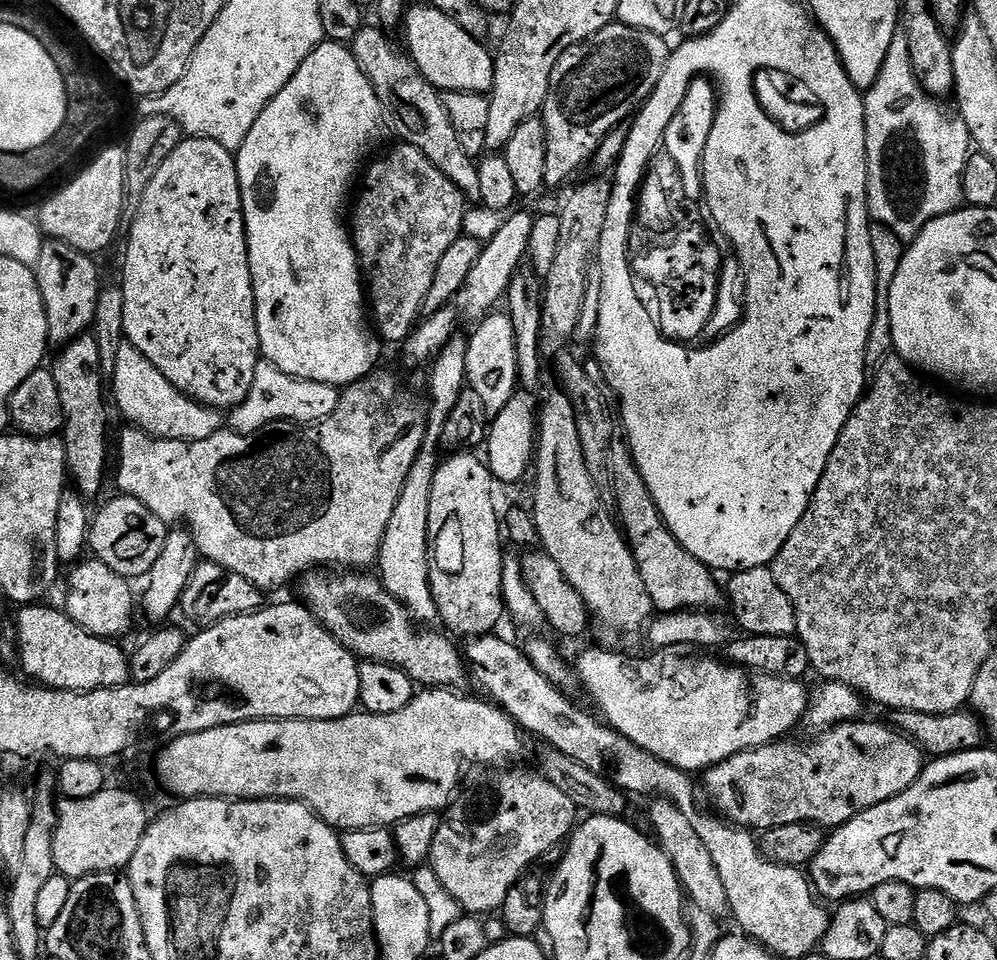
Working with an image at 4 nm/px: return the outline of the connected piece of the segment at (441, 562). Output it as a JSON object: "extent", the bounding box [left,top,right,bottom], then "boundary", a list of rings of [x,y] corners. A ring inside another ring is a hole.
{"extent":[428,450,506,638],"boundary":[[[468,450],[449,456],[452,456],[449,460],[441,459],[437,463],[434,486],[430,490],[428,577],[439,623],[444,623],[443,627],[453,637],[475,638],[495,633],[500,619],[506,616],[506,553],[500,549],[502,516],[496,513],[496,504],[492,501],[494,481],[487,463]]]}

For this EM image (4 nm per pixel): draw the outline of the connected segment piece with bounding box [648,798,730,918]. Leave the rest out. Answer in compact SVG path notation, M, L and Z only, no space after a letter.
M656 798L649 804L652 805L648 808L648 820L656 831L654 839L666 854L666 858L670 858L670 866L674 866L685 897L695 907L706 910L706 914L717 918L727 917L730 909L726 898L726 886L722 886L722 874L718 874L718 866L714 866L714 858L710 858L710 850L706 850L702 838L698 838L694 826L690 826L686 814L682 814L669 800Z

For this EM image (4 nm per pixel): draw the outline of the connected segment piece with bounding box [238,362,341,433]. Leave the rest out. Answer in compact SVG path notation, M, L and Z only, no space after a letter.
M261 362L256 365L256 381L252 393L238 406L238 412L248 416L244 420L245 433L257 432L268 424L295 422L301 426L324 420L340 401L341 389L335 384L323 384L313 380L299 380L290 374L282 374L272 364Z

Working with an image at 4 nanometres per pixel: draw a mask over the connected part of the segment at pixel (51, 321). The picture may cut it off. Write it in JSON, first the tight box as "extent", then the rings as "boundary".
{"extent":[34,239,102,345],"boundary":[[[45,239],[42,258],[38,258],[34,271],[38,290],[42,294],[42,306],[46,310],[49,345],[69,344],[93,327],[102,279],[100,280],[100,272],[92,260],[95,259],[89,253],[79,252],[74,246],[63,244],[61,240]]]}

